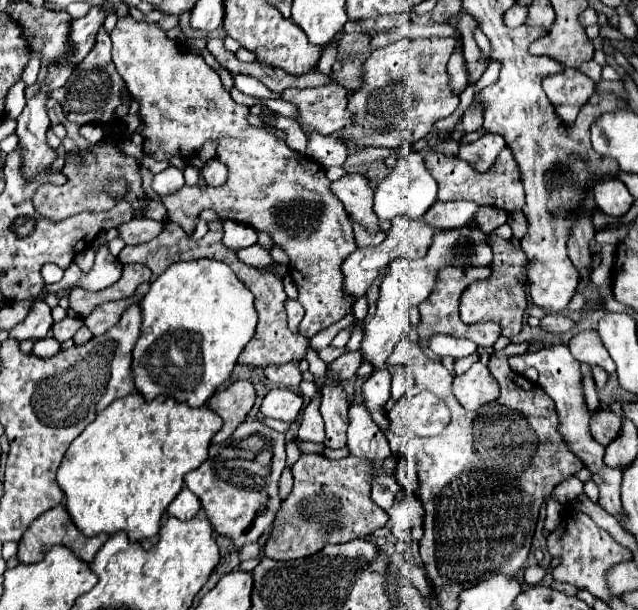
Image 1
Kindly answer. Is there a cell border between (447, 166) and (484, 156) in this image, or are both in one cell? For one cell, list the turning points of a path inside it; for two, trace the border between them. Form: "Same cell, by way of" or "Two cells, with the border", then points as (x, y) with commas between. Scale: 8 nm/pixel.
Two cells, with the border (457, 156), (472, 164), (479, 172), (486, 172), (495, 163), (502, 149), (505, 149), (507, 146)

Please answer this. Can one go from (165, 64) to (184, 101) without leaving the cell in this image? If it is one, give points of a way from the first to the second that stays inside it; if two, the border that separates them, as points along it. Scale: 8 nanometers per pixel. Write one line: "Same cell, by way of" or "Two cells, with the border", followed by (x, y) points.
Same cell, by way of (169, 87)

